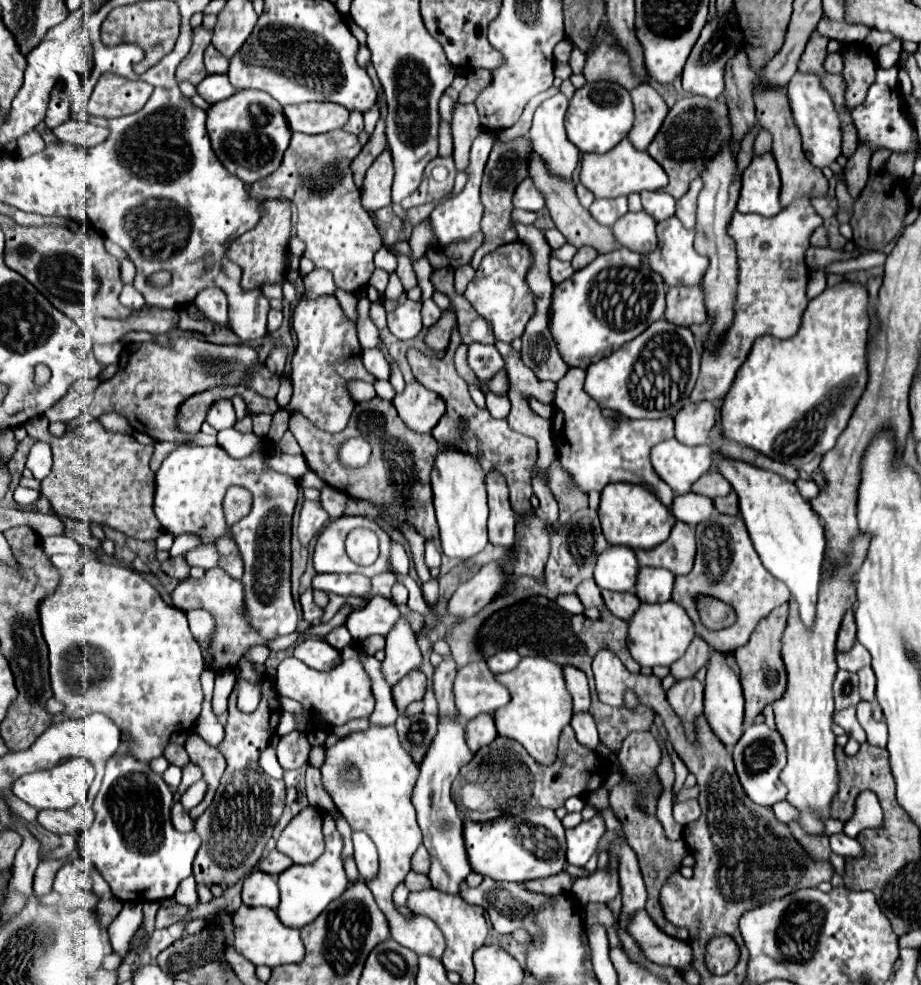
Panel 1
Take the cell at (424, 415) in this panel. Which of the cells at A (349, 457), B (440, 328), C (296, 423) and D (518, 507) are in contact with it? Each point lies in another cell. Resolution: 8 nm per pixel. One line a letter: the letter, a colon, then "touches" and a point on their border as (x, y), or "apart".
A: apart
B: apart
C: touches (405, 423)
D: touches (440, 399)

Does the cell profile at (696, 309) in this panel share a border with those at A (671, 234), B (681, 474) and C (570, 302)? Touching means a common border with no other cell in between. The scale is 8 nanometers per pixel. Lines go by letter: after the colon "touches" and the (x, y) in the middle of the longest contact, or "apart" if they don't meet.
A: touches (684, 284)
B: apart
C: touches (665, 302)

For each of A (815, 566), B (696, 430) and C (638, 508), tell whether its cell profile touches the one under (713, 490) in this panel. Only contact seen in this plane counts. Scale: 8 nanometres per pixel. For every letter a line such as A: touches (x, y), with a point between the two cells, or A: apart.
A: touches (726, 479)
B: apart
C: apart

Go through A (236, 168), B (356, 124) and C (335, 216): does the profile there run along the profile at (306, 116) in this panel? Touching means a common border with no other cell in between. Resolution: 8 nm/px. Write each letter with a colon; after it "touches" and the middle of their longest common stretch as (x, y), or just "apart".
A: touches (286, 119)
B: touches (348, 118)
C: touches (317, 133)

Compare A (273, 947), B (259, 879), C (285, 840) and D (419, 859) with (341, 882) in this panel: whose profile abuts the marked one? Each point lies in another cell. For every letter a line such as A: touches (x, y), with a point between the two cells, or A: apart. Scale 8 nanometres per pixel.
A: touches (283, 923)
B: touches (279, 892)
C: touches (324, 845)
D: apart

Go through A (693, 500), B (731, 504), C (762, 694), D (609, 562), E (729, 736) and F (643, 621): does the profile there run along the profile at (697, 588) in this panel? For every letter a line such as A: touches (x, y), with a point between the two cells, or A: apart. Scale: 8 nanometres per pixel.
A: touches (705, 520)
B: touches (725, 514)
C: touches (757, 623)
D: apart
E: touches (719, 650)
F: touches (687, 614)

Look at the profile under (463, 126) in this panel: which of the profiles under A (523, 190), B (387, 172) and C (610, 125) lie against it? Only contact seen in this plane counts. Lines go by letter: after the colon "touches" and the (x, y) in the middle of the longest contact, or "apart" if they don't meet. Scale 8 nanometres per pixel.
A: apart
B: apart
C: apart

